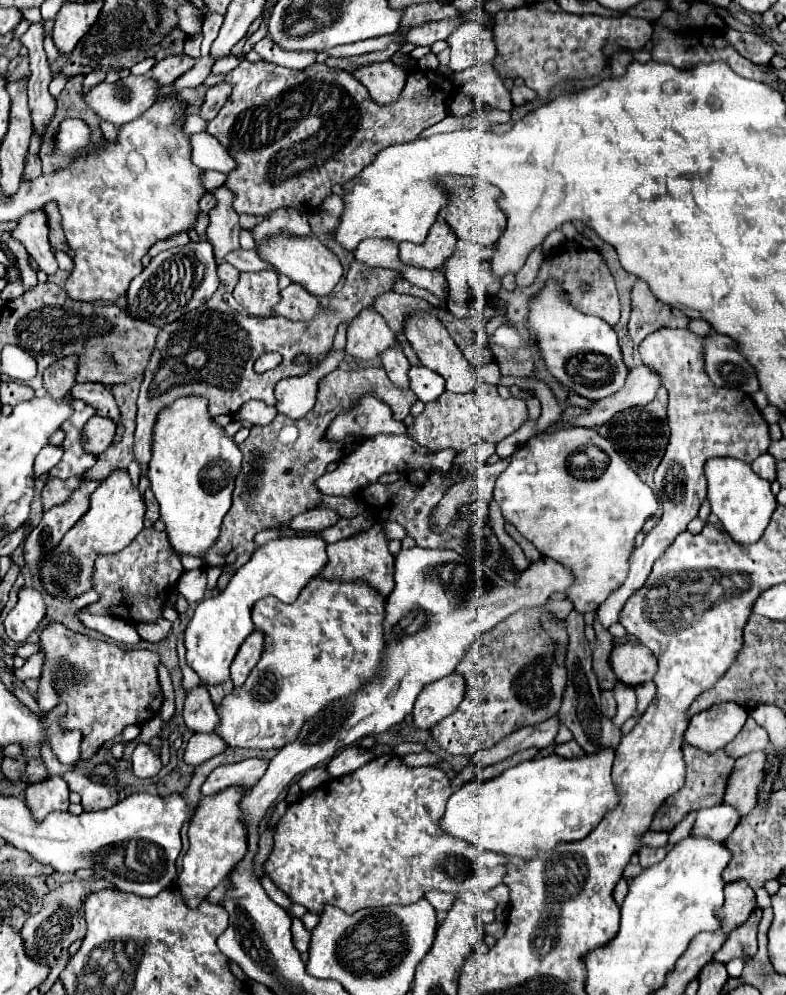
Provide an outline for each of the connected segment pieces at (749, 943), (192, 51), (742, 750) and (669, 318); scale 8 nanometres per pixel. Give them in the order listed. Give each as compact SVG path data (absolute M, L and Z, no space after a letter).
M756 909L744 925L730 931L724 945L714 953L714 959L720 961L720 963L728 963L734 957L744 957L744 953L746 955L756 955L756 951L758 951L756 933L758 933L760 917L762 917L762 909Z
M192 35L184 45L184 53L198 59L200 57L200 43L202 43L202 35Z
M748 716L742 731L736 735L736 739L726 745L726 753L730 757L738 759L738 757L742 757L746 753L766 749L768 743L770 743L768 731L762 725L758 725L751 716Z
M638 279L634 283L632 315L630 315L630 323L628 323L628 333L634 343L644 341L646 335L650 335L662 327L688 329L688 325L690 325L690 317L686 317L680 309L658 301L644 281Z

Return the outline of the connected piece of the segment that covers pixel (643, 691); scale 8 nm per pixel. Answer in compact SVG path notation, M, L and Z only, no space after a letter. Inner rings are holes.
M648 681L648 683L638 685L638 687L636 687L636 693L638 693L638 713L642 713L642 709L640 709L640 701L642 701L642 697L654 697L654 693L656 693L656 685L654 685L654 681Z

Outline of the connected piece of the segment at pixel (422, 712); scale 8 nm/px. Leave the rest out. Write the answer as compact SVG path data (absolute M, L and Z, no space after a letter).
M450 673L448 677L428 685L416 699L414 705L414 725L418 729L430 731L440 723L440 719L454 713L464 699L464 677Z

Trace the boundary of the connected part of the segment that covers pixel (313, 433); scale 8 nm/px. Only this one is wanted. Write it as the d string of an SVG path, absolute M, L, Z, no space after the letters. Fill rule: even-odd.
M368 367L368 369L356 369L356 371L336 369L320 381L316 405L304 419L292 421L286 415L278 413L272 423L264 427L254 425L250 429L248 439L238 445L244 459L242 459L240 473L236 477L236 487L232 493L232 507L224 517L220 539L204 557L204 565L216 565L222 569L222 575L218 579L218 591L226 589L226 585L230 583L238 555L242 555L244 551L254 553L260 547L254 543L256 533L266 531L266 529L276 529L280 535L284 535L284 531L290 527L292 517L320 505L320 501L324 499L324 493L316 491L316 479L326 473L326 465L330 461L339 462L342 457L346 457L361 443L361 440L353 435L342 441L326 443L322 441L324 431L330 425L330 421L342 409L348 407L350 399L356 399L366 391L374 391L382 401L386 401L392 407L394 417L400 421L406 415L410 415L410 407L416 403L416 395L410 389L398 389L396 385L392 385L392 381L386 377L382 367L378 369ZM286 423L298 427L298 437L292 443L278 441L278 433Z

